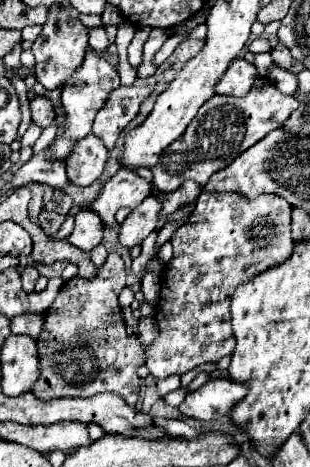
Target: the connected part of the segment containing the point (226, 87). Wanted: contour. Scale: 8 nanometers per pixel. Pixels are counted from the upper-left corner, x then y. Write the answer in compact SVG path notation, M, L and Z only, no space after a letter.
M235 60L217 82L215 92L223 96L247 96L255 78L257 70L253 64L249 64L247 60Z

